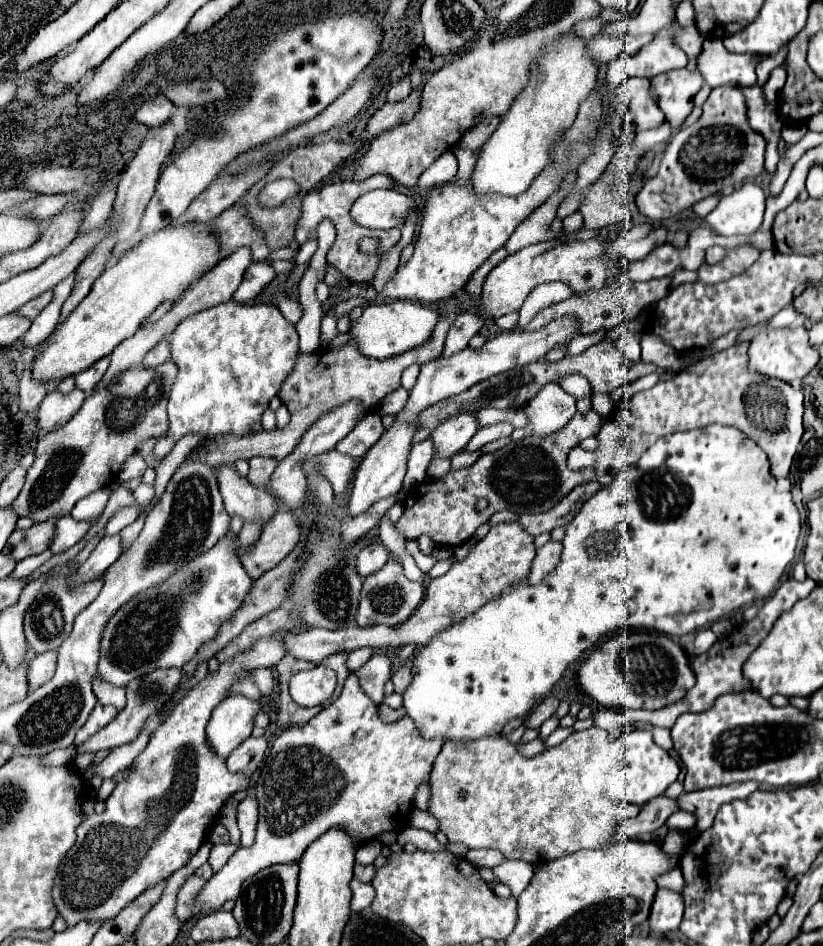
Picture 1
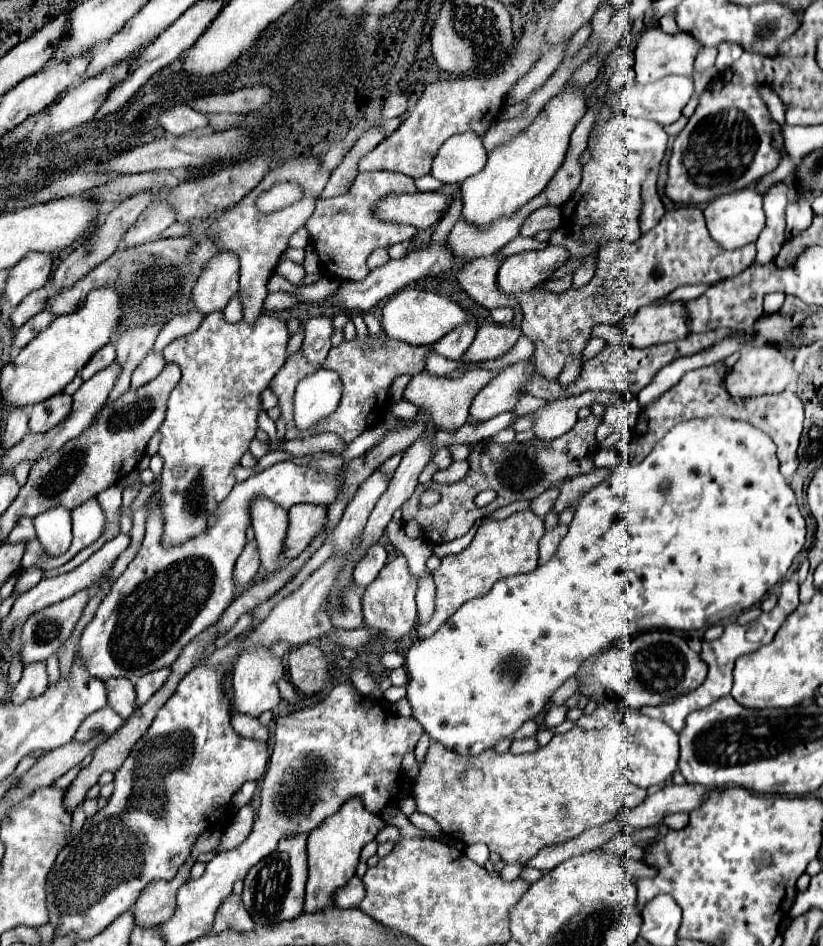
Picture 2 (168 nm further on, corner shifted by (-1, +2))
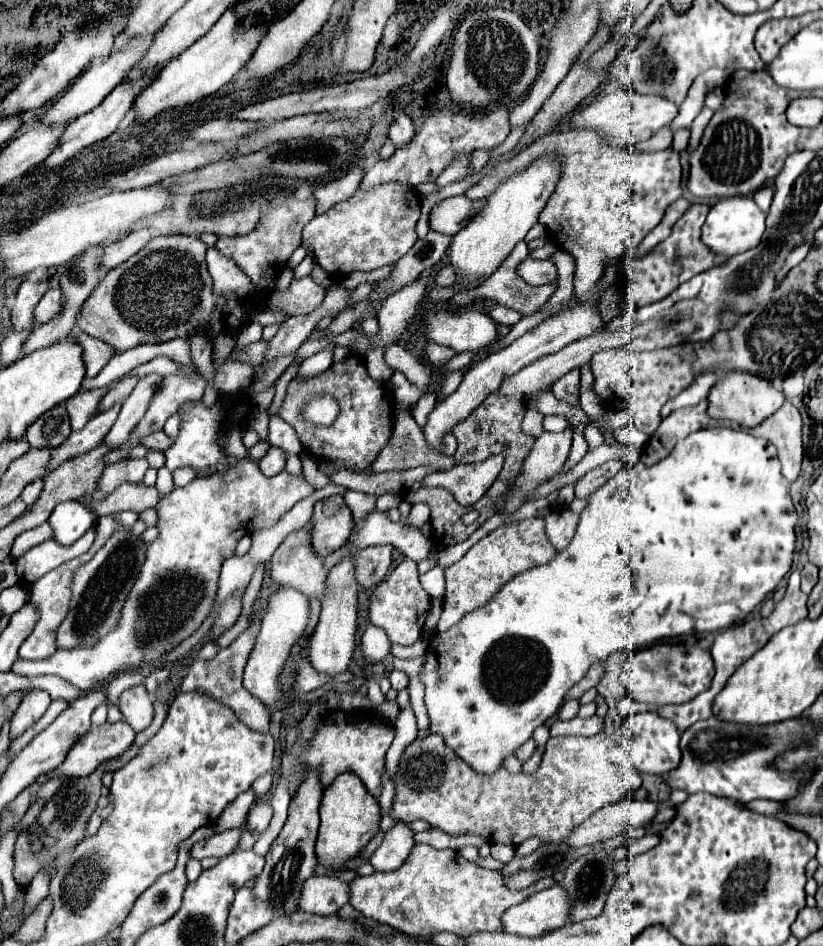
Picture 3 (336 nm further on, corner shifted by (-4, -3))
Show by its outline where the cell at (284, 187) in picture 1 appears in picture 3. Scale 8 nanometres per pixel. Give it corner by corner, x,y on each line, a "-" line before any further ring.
388,182
372,186
370,190
358,190
352,198
338,202
328,212
316,216
304,226
304,242
310,244
314,258
322,270
330,276
346,276
352,272
372,272
386,264
398,262
416,242
416,222
420,218
420,198
412,186
400,182

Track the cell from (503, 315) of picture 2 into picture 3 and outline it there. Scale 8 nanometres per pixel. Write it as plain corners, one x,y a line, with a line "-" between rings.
496,304
496,306
494,306
494,310
490,312
490,316
492,316
492,320
494,320
494,322
504,324
504,326
514,326
514,324
522,318
522,314
520,314
520,312
510,310
510,308
504,308
504,306
500,306
500,304

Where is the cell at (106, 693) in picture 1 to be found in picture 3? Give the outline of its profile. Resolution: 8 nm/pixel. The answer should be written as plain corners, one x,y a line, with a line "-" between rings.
132,686
120,694
118,708
124,716
124,720
136,730
142,732
152,722
152,702
148,698
148,692
144,686

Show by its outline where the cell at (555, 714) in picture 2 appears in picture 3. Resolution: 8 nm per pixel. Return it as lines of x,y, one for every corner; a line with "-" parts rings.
566,700
558,712
558,720
572,720
578,714
578,700

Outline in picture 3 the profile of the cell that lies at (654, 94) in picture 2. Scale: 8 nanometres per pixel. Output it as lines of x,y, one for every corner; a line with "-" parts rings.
616,88
614,92
602,96
600,100
592,102
586,110
576,114
570,122
570,126
572,128
578,128
578,126
580,128
594,128
600,132
600,136
608,144
630,146
630,144
648,140
650,136
654,136
654,132
658,128
668,126
676,116
678,116
678,106
674,102
670,102
668,98
644,96
644,94
630,92
628,88

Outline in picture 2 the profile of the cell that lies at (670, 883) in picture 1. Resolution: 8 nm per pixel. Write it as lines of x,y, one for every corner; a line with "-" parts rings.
629,853
623,857
623,865
625,865
625,871
629,871
631,875
637,875
637,877
653,877
655,875
655,869
647,867
641,861
635,861
633,857
629,857

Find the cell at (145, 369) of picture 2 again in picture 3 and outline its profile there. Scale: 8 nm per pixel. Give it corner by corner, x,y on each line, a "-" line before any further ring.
146,374
138,380
136,388
130,392
130,396
124,400
122,404
122,412
116,420
116,424
112,426
112,430
106,434
104,442
110,446
120,446
124,442
124,438
130,434
132,426
144,416
150,398
154,396
154,392
158,390
162,382
160,374

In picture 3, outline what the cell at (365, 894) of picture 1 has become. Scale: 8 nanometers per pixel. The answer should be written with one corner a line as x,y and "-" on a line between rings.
312,876
302,886
300,910
320,916
336,914
350,902
350,884
334,876

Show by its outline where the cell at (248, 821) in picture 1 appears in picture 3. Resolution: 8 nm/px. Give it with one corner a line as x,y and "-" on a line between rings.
244,826
226,830
222,834
214,834
212,838
208,838
204,842
196,842
196,846
192,846
192,850
190,850
190,856
196,858
196,860
204,860
204,858
210,858
210,856
224,858
238,848
242,832
244,832

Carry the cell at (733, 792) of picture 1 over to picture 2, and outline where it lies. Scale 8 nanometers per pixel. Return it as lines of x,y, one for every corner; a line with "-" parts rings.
667,781
661,791
657,791
655,795
647,795
645,801
637,807
627,807
619,811
615,819
623,823
625,833
631,833
635,829
645,829
661,823
663,817
669,813
679,813
679,811
689,813
689,809
693,811
695,805
699,805
703,795
709,791
711,789
699,785
689,785
689,783
675,785

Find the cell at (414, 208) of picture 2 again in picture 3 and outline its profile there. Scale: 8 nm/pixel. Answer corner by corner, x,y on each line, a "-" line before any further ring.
452,196
440,200
428,216
430,228
440,234
454,236
458,230
464,228
468,220
476,216
476,212
480,212
480,206
484,206
484,200
470,200
466,196

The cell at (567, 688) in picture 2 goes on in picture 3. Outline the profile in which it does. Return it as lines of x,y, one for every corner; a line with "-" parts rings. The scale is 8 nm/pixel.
602,664
592,666
592,668
586,672
586,676
584,676
576,686
572,686
572,690
568,690
566,698
568,698
568,700
578,700
586,690
590,690
590,688
594,688
594,686
598,684
598,680
602,678
602,672
604,672

